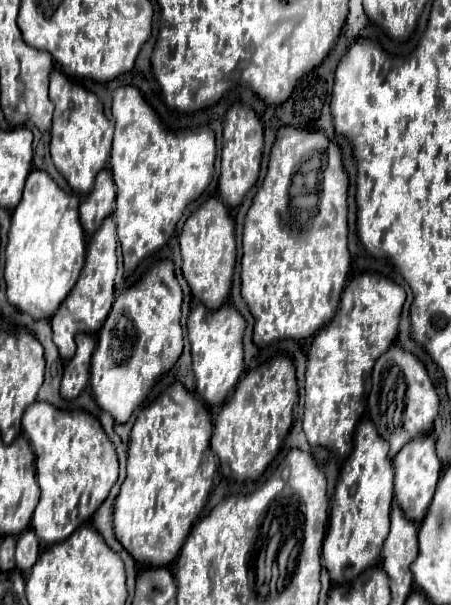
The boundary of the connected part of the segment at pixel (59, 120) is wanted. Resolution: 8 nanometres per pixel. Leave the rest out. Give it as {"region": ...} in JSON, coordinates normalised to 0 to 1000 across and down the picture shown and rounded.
{"region":[[[118,116],[109,126],[109,165],[122,172],[109,241],[118,271],[144,291],[153,307],[188,324],[188,317],[206,311],[215,284],[224,284],[224,278],[237,271],[251,231],[251,205],[233,195],[220,162],[193,145],[162,139],[135,116]]]}

